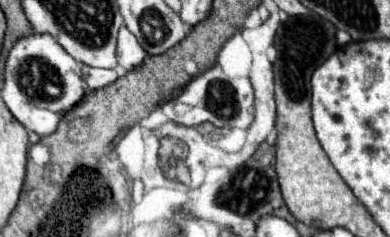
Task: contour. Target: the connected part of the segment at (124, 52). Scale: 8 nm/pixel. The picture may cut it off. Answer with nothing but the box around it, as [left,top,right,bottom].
[116,26,146,70]

